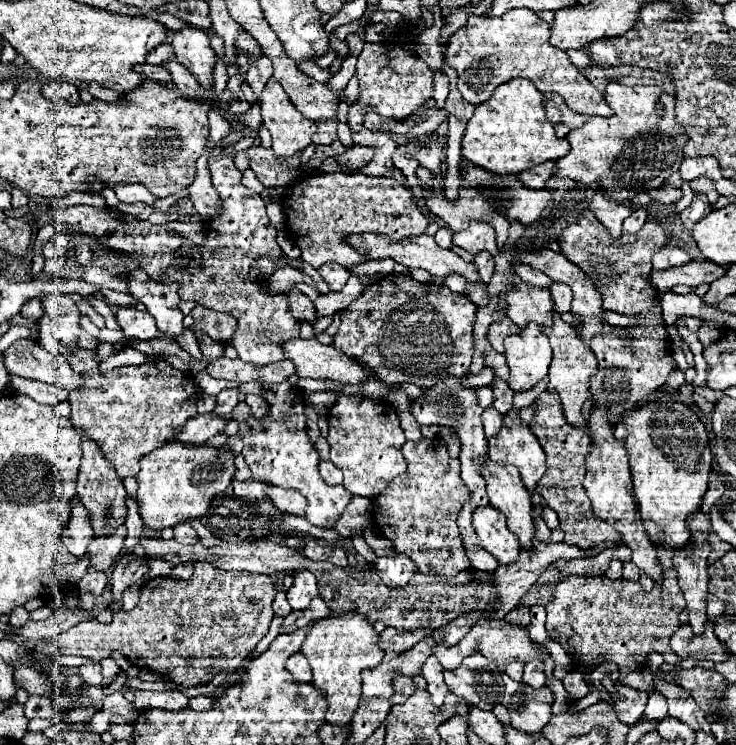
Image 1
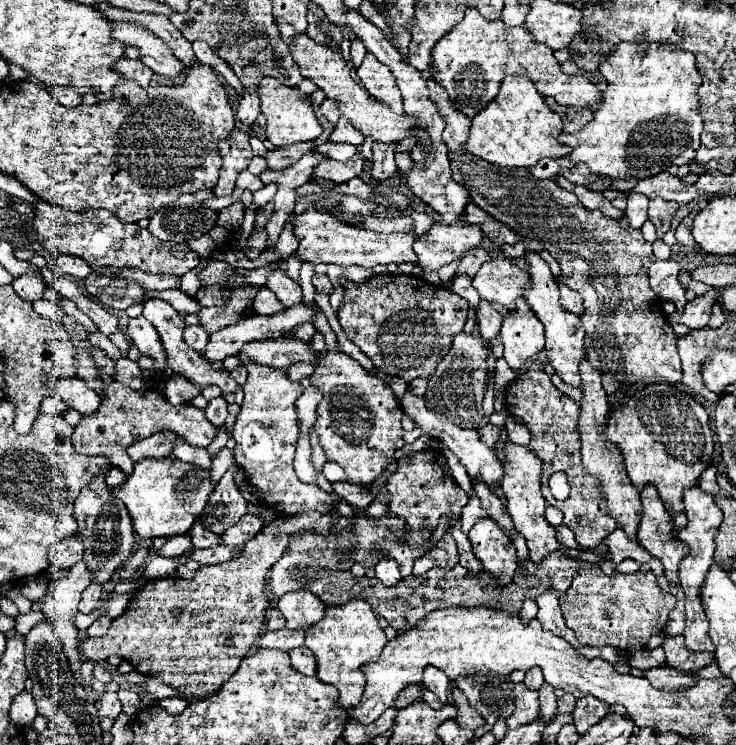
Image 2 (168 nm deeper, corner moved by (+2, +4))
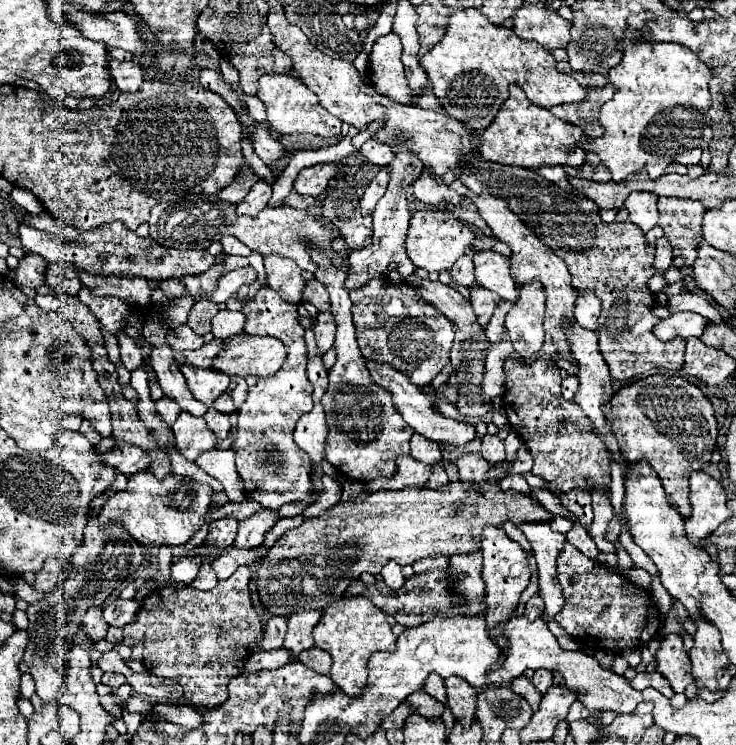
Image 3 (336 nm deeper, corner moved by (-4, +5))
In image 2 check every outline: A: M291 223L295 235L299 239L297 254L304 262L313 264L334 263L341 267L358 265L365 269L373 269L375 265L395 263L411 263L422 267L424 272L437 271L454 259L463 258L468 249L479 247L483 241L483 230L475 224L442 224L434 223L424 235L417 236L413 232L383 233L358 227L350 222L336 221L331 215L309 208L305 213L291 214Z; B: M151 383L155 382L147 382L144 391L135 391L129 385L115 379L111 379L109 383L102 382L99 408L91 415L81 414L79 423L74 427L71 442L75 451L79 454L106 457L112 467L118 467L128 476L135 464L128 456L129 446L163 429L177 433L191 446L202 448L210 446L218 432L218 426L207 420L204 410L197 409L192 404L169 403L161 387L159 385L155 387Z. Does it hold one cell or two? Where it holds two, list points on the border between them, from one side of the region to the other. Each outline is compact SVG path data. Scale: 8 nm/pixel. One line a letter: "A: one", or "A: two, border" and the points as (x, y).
A: two, border (418, 236), (412, 244), (412, 250), (420, 265)
B: one

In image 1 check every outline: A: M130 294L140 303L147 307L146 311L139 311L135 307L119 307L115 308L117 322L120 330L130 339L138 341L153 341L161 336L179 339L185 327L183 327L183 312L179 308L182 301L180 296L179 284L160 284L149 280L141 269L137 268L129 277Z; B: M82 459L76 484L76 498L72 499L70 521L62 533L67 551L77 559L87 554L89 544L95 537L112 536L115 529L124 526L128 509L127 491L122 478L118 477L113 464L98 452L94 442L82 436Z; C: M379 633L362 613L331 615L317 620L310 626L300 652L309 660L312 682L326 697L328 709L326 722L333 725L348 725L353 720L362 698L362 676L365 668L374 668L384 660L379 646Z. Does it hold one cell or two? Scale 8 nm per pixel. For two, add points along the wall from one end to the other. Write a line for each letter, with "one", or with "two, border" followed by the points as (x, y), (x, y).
A: two, border (146, 311), (152, 317), (161, 335)
B: two, border (76, 497), (84, 506), (85, 516), (92, 529), (93, 537)
C: one

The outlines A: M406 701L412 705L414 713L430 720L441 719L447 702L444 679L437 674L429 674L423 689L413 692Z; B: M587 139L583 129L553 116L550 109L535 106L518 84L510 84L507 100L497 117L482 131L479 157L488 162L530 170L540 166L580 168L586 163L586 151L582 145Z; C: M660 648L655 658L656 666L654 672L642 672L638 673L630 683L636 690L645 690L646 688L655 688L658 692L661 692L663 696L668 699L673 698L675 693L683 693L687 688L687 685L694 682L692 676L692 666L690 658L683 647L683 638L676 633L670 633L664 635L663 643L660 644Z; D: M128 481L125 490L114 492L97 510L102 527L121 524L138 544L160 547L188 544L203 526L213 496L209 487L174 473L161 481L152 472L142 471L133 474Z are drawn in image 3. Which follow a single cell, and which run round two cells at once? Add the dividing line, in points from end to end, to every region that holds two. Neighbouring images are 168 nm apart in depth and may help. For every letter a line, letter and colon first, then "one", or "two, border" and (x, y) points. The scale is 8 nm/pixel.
A: two, border (421, 690), (433, 698), (445, 705)
B: one
C: two, border (654, 672), (657, 671), (676, 692)
D: one

